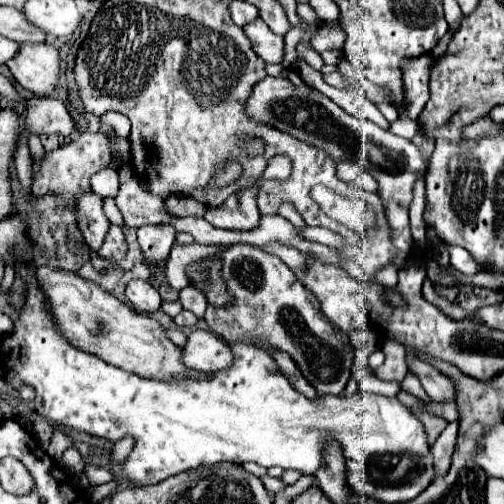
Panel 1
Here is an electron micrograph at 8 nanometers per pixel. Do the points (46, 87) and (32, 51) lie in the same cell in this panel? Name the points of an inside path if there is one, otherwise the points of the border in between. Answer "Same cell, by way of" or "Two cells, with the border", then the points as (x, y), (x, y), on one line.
Same cell, by way of (48, 68)

